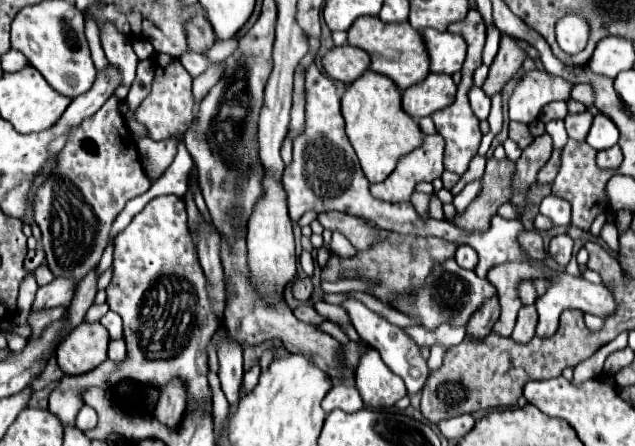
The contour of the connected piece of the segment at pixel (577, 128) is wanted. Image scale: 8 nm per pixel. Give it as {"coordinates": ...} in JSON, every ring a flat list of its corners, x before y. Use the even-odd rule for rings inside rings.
{"coordinates":[[588,111,580,113,580,115,568,115,564,119,568,137,576,139,576,141,586,141,586,133,590,129,590,121,592,121,592,113,588,113]]}

